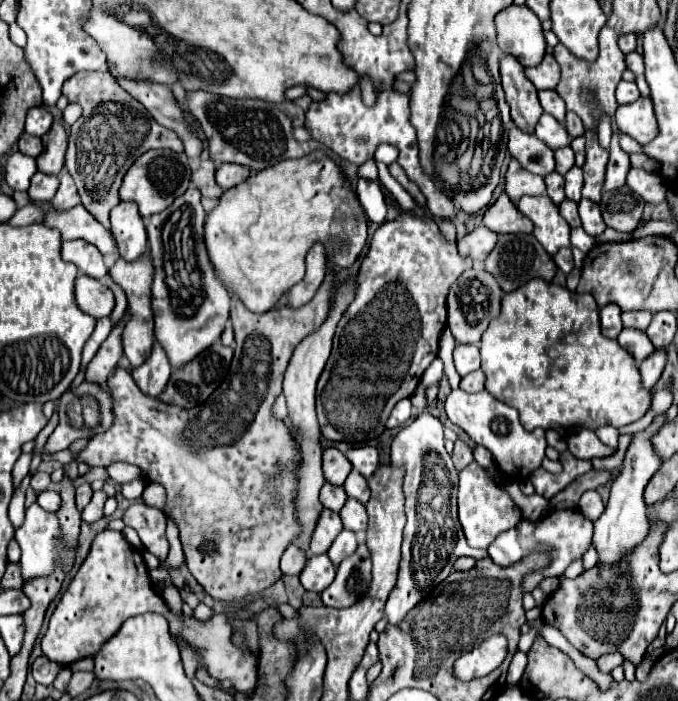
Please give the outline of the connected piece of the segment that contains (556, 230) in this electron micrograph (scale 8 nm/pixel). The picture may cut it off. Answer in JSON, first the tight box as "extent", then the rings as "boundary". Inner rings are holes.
{"extent":[517,195,569,255],"boundary":[[[547,195],[521,197],[517,207],[533,221],[533,235],[549,255],[555,255],[561,247],[569,247],[569,225]]]}

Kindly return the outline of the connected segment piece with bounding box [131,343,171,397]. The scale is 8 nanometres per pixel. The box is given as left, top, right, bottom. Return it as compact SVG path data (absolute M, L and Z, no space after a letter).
M159 343L153 345L151 357L141 367L131 369L131 375L137 383L137 387L149 397L157 397L163 393L163 389L169 381L169 373L171 373L171 365L169 365L169 359L167 359L163 347L159 347Z

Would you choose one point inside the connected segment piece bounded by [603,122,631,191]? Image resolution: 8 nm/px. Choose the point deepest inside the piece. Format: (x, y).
(618, 165)

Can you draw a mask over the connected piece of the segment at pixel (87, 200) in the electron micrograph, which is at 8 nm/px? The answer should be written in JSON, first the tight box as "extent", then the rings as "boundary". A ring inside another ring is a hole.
{"extent":[63,71,183,229],"boundary":[[[79,71],[63,85],[63,95],[83,107],[83,115],[69,127],[65,167],[71,173],[83,207],[109,229],[109,211],[119,203],[119,187],[137,157],[149,149],[183,151],[179,135],[159,125],[147,109],[127,95],[107,71]]]}

